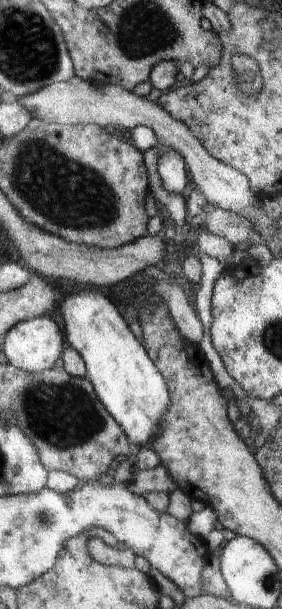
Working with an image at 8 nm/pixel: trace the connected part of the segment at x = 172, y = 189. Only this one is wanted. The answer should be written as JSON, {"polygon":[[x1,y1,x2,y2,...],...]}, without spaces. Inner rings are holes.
{"polygon":[[178,151,160,154,157,170,161,184,168,193,182,195,190,177,184,165,184,159]]}

